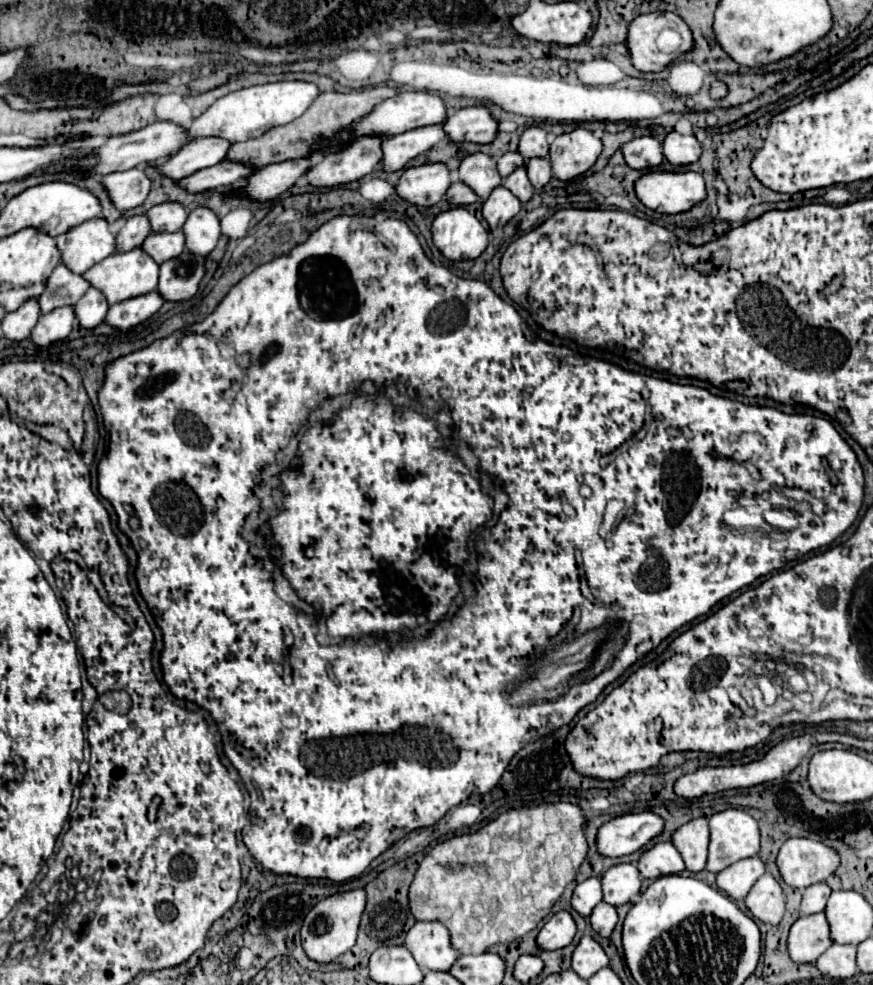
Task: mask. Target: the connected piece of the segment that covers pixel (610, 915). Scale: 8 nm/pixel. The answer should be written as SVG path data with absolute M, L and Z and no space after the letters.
M600 902L600 904L592 910L590 924L592 924L592 928L594 928L600 936L604 936L604 938L610 938L616 922L618 922L618 914L616 914L616 908L614 908L614 906Z

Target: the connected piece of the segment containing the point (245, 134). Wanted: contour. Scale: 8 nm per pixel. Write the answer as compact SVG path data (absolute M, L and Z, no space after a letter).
M272 82L242 88L216 100L200 118L190 124L188 132L192 138L220 136L230 142L244 142L248 138L258 138L276 126L296 120L312 106L316 96L320 96L320 88L314 82Z

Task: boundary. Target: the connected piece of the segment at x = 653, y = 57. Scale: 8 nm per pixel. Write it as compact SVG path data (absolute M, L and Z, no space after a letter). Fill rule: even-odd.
M650 12L650 14L640 14L636 16L636 20L632 20L632 24L628 24L628 40L626 40L626 46L628 46L628 52L630 52L630 60L632 64L640 70L640 72L660 72L664 70L670 62L674 62L680 54L688 52L692 48L694 40L692 40L692 32L690 28L686 26L686 22L674 14L674 12ZM662 30L674 30L676 34L682 36L682 42L678 44L678 48L674 48L672 52L664 52L660 50L658 46L658 36Z

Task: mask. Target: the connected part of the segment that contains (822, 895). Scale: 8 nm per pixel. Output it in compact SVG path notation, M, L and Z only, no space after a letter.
M826 882L808 886L808 888L804 890L804 896L802 896L802 908L800 908L800 912L802 912L802 914L824 912L830 894L832 894L832 888L830 888Z

